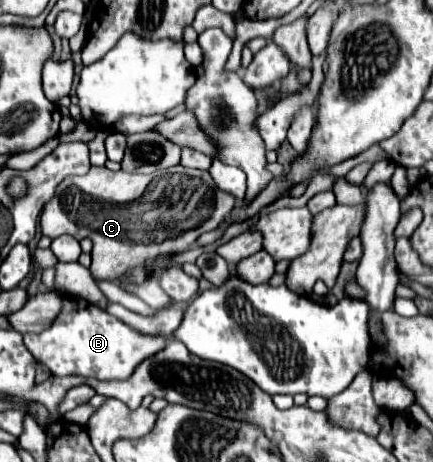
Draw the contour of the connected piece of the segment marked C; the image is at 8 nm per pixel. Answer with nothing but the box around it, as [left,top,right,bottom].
[41,165,237,281]

